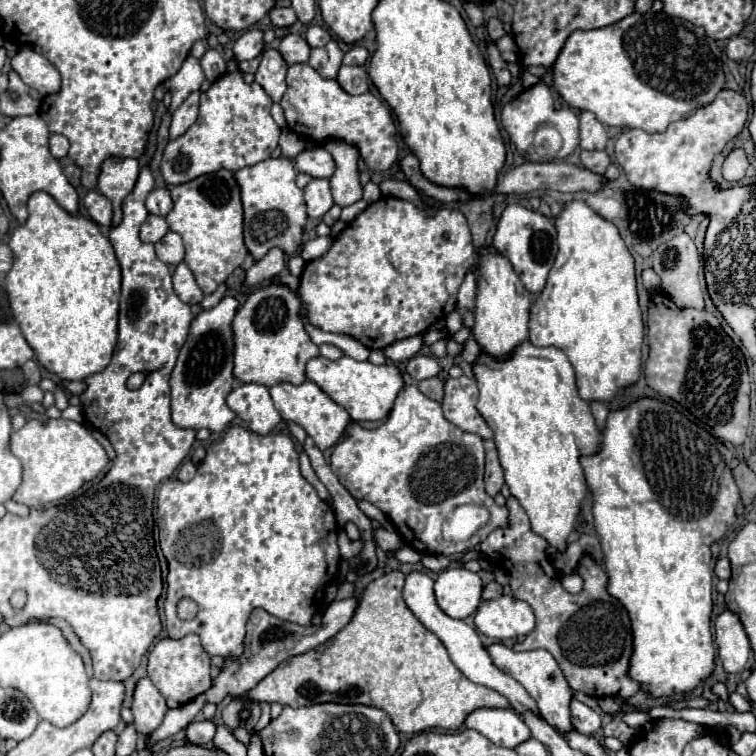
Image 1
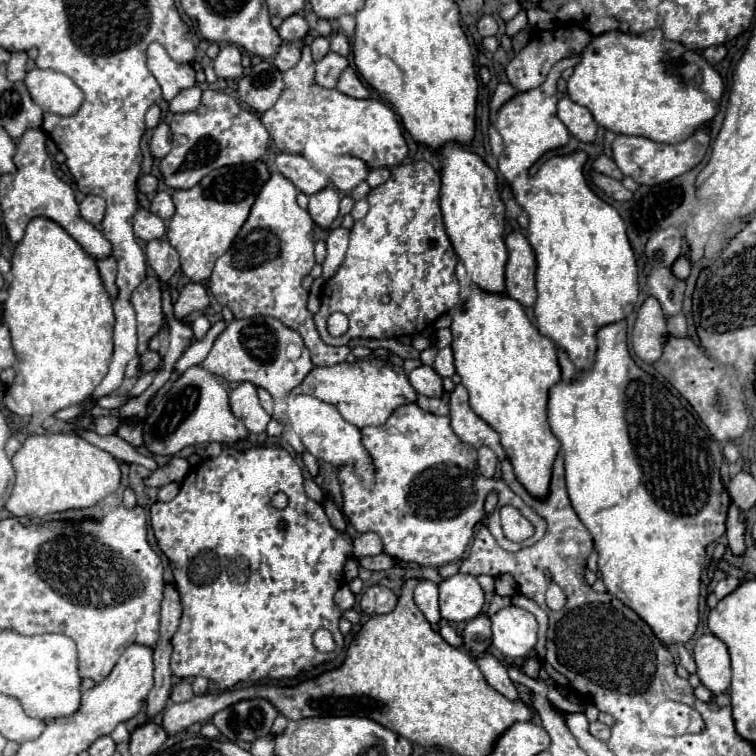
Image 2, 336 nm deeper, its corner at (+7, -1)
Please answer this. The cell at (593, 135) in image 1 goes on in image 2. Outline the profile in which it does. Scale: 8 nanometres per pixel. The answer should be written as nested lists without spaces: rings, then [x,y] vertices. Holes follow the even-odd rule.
[[[563,96],[557,104],[557,114],[559,114],[561,122],[569,128],[569,132],[577,140],[581,140],[581,142],[593,142],[595,140],[597,124],[593,120],[593,114],[585,106],[573,102],[569,96]]]

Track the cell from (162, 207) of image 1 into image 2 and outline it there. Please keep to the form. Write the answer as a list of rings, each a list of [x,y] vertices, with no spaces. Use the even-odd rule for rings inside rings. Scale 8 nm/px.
[[[157,192],[151,202],[151,212],[161,216],[163,220],[169,220],[175,214],[175,206],[173,206],[171,196],[167,192]]]

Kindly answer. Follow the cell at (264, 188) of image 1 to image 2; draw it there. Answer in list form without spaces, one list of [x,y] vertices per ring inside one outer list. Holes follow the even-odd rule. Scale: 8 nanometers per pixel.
[[[273,172],[233,246],[215,262],[209,288],[221,306],[231,308],[235,318],[273,316],[301,334],[315,366],[335,366],[343,362],[351,350],[349,346],[337,348],[321,340],[313,314],[307,310],[309,292],[301,286],[303,278],[309,276],[315,266],[313,226],[309,212],[301,210],[297,204],[297,188],[285,176]]]

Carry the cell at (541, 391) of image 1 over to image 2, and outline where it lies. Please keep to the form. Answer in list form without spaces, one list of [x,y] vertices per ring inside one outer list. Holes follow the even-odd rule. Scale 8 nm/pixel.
[[[471,284],[451,312],[453,356],[461,384],[469,392],[469,406],[501,436],[517,480],[537,498],[545,498],[559,440],[547,422],[549,388],[561,380],[555,344],[525,316],[523,306],[507,294],[485,292]]]

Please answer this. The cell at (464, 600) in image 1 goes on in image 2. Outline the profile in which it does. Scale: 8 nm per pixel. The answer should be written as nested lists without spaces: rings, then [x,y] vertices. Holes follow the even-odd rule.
[[[455,574],[439,584],[441,618],[447,622],[467,622],[475,618],[485,604],[485,592],[471,574]]]

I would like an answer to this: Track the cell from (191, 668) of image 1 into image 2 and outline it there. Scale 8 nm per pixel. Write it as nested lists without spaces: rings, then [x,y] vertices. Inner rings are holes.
[[[181,682],[173,688],[171,692],[171,700],[173,702],[187,702],[193,698],[193,690],[191,690],[191,684],[189,682]]]

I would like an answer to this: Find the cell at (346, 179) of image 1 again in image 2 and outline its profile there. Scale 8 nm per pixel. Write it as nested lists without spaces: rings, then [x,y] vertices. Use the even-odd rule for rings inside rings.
[[[337,228],[337,230],[329,232],[329,236],[327,236],[327,258],[323,262],[323,278],[325,280],[335,276],[341,262],[345,260],[347,240],[349,240],[349,230],[345,230],[345,228]]]

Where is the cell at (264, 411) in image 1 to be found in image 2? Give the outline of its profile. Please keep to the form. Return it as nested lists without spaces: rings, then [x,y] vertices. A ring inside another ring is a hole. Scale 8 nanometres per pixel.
[[[241,382],[235,390],[231,390],[229,400],[231,400],[231,412],[239,420],[243,420],[249,432],[255,432],[255,434],[265,432],[271,416],[261,408],[257,390],[251,382]]]

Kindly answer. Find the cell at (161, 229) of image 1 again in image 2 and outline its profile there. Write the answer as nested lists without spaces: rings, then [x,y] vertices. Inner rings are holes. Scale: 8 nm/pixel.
[[[139,208],[133,216],[133,228],[135,228],[135,236],[149,242],[155,238],[163,238],[165,236],[165,222],[155,216],[153,212]]]

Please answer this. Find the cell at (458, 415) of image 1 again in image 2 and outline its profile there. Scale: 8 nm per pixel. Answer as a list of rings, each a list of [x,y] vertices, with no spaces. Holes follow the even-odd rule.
[[[461,384],[451,392],[449,408],[451,408],[451,414],[449,414],[451,428],[463,442],[475,448],[489,446],[500,461],[506,458],[505,450],[499,442],[499,434],[471,410],[467,402],[467,390]]]

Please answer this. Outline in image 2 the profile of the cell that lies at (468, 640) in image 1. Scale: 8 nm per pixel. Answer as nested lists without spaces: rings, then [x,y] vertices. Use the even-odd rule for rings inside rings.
[[[421,580],[415,588],[415,604],[419,606],[419,610],[425,614],[425,618],[429,620],[429,624],[433,626],[433,630],[437,630],[437,622],[441,620],[439,616],[439,594],[437,594],[437,584],[431,582],[431,580]]]

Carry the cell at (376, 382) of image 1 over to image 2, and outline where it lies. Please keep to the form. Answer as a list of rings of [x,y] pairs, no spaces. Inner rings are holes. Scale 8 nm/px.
[[[363,358],[351,364],[345,361],[335,366],[315,366],[307,374],[303,384],[299,384],[293,392],[309,394],[337,406],[341,416],[357,428],[381,426],[387,422],[393,410],[403,404],[413,404],[417,400],[417,392],[409,384],[405,370],[377,358]]]

